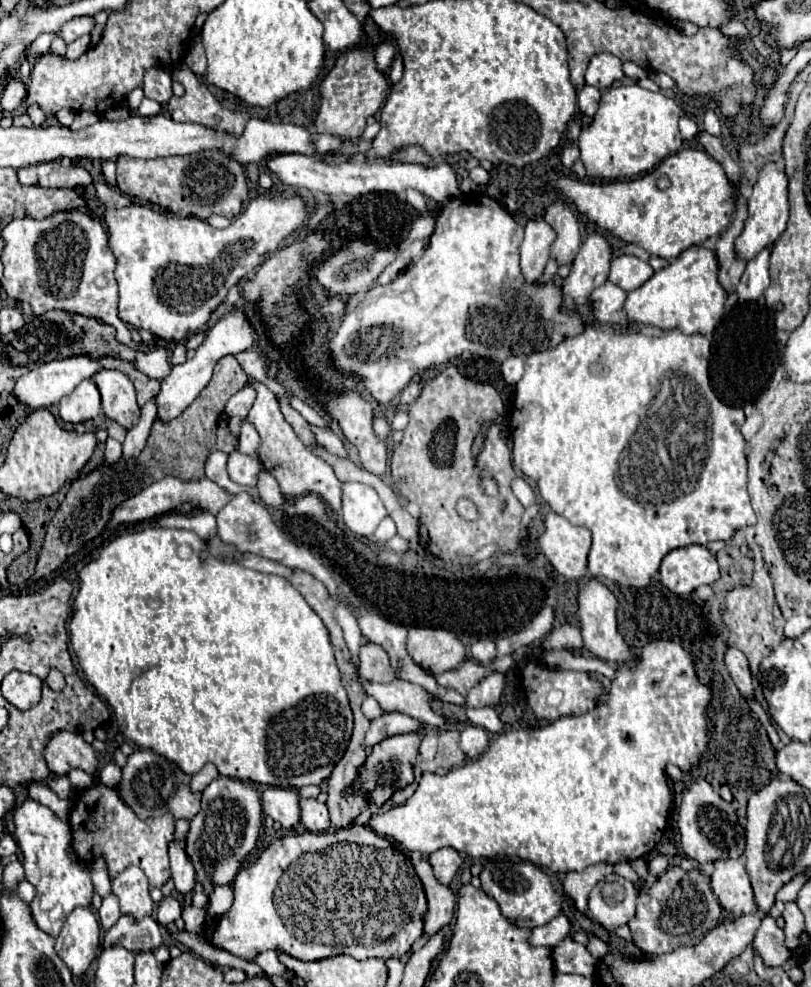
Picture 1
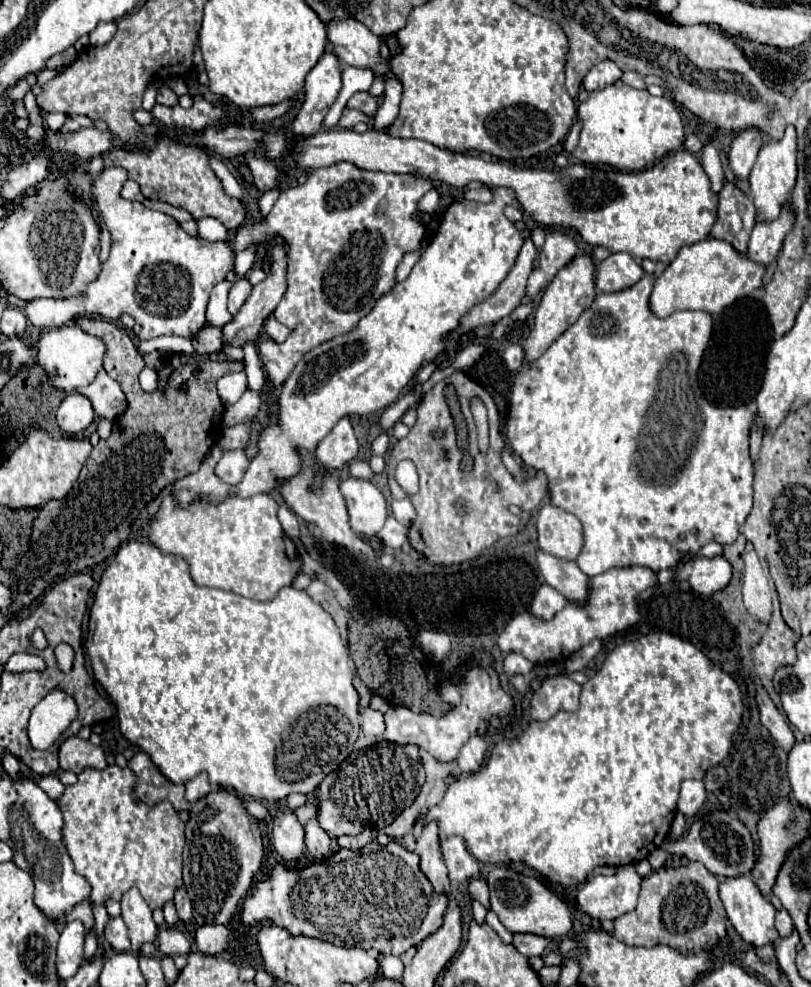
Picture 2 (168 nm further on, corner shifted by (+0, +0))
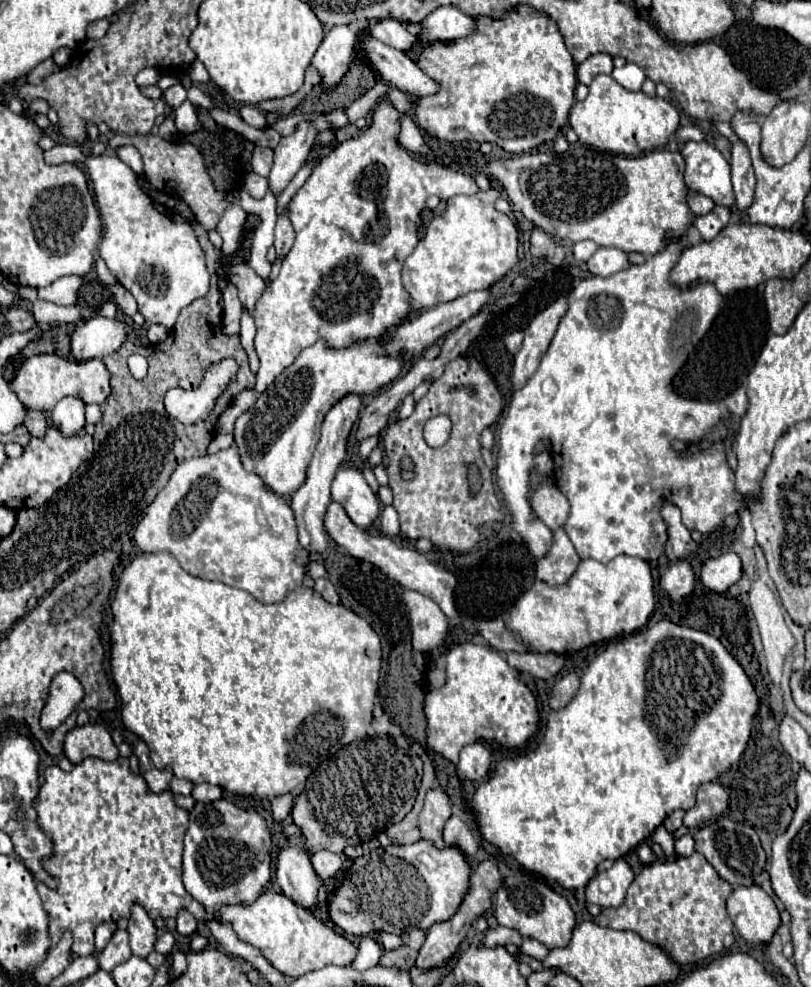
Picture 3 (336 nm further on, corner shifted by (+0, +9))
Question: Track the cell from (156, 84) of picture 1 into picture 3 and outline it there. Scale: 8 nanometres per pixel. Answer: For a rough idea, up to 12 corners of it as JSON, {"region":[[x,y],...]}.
{"region":[[180,83],[164,91],[170,109],[178,109],[186,101],[186,89]]}

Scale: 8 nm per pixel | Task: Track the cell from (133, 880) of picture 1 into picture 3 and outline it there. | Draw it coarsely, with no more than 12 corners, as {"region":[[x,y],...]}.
{"region":[[134,905],[128,933],[132,955],[146,959],[154,951],[156,927]]}

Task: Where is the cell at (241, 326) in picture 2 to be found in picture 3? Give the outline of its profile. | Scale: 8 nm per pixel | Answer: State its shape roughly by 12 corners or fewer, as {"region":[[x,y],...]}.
{"region":[[286,211],[278,215],[274,247],[290,251],[296,235]]}

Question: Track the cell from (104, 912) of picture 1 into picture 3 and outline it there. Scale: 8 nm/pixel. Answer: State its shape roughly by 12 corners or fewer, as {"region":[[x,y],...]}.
{"region":[[118,929],[100,953],[100,969],[124,963],[130,953],[128,931]]}

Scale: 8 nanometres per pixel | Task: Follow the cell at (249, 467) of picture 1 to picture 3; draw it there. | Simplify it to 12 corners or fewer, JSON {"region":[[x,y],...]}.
{"region":[[236,445],[182,461],[134,529],[194,577],[302,585],[286,499]]}

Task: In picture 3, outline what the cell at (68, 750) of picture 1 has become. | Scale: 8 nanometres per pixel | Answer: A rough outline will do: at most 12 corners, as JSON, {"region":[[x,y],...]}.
{"region":[[102,725],[76,727],[64,755],[76,765],[86,757],[118,759]]}

